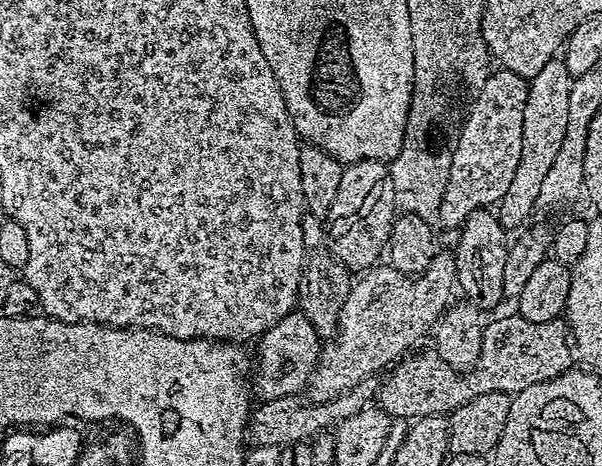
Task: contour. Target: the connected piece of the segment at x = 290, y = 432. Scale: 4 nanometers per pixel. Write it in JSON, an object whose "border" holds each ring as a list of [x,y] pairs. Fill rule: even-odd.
{"border":[[[365,380],[353,390],[345,390],[343,394],[333,398],[330,402],[313,402],[293,396],[291,398],[279,398],[269,402],[261,401],[260,407],[253,409],[248,415],[248,428],[246,438],[249,443],[257,446],[293,446],[295,442],[308,442],[312,440],[319,430],[335,427],[337,422],[346,416],[358,412],[363,406],[369,405],[377,393],[378,386],[375,381]]]}

